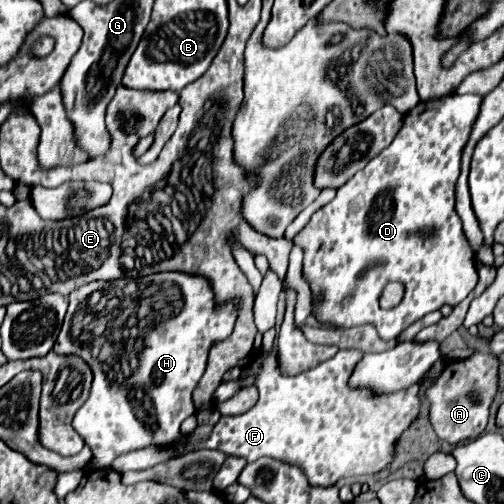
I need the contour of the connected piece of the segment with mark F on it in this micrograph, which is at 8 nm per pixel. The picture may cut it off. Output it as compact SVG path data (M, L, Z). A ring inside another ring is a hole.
M272 349L266 355L264 365L262 365L262 373L256 379L260 399L252 409L248 409L242 415L232 415L232 417L222 415L220 421L214 425L210 439L198 447L178 449L178 451L174 451L174 449L138 449L138 451L126 453L124 457L118 457L112 463L112 469L122 471L122 473L134 471L134 469L148 469L152 465L158 465L158 463L170 459L170 457L178 457L178 455L184 455L188 451L208 447L208 449L220 449L228 455L244 457L248 463L252 463L260 457L272 457L272 459L278 459L282 463L298 465L302 469L302 473L308 477L308 481L312 485L320 485L320 487L330 487L338 479L350 477L350 475L378 473L380 469L384 469L390 463L394 441L402 435L402 431L410 425L410 421L416 419L416 415L420 411L418 385L412 385L408 389L396 391L396 393L380 397L380 399L364 389L360 389L360 391L350 389L348 377L350 377L356 361L360 361L360 357L362 357L360 351L338 351L332 359L320 363L318 367L314 367L310 371L304 371L296 377L282 377L278 371L276 349Z

